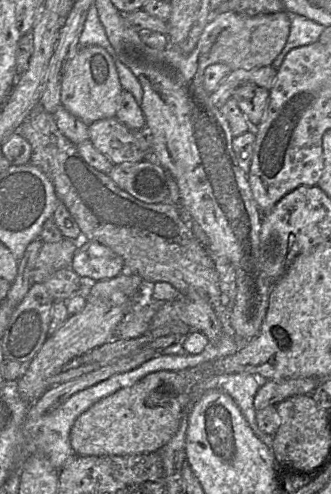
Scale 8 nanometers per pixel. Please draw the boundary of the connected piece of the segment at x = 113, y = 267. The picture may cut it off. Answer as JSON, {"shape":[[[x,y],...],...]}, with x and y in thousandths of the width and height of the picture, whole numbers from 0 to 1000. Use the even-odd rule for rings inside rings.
{"shape":[[[275,486],[233,504],[215,543],[239,561],[284,569],[347,563],[384,551],[369,520],[323,498]]]}

